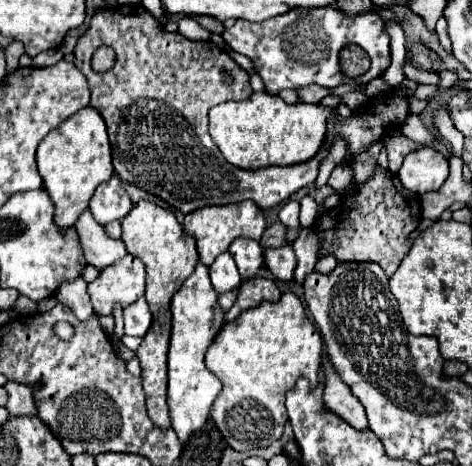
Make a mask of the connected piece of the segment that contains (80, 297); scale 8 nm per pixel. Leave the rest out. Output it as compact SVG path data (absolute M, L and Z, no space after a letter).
M83 276L75 278L73 282L63 282L63 288L55 292L55 298L67 304L81 318L89 318L89 314L93 312L93 306L87 294L87 282L83 280Z

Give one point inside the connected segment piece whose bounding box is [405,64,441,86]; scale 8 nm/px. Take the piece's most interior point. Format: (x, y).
(421, 76)

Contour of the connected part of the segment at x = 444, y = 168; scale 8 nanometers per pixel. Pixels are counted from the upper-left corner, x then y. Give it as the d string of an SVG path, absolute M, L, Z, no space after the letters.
M419 148L407 154L399 170L403 186L417 194L439 190L447 180L447 176L449 176L447 158L435 152L433 148Z

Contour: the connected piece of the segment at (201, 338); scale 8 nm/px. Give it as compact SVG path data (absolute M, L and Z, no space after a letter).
M199 262L193 274L183 282L183 286L175 292L171 300L171 314L173 314L173 330L169 340L169 388L167 388L167 404L171 410L171 424L177 432L181 442L199 430L207 418L213 400L221 392L221 382L211 374L205 366L205 352L211 346L213 338L219 334L219 328L225 324L225 312L217 302L217 292L209 280L209 268Z

